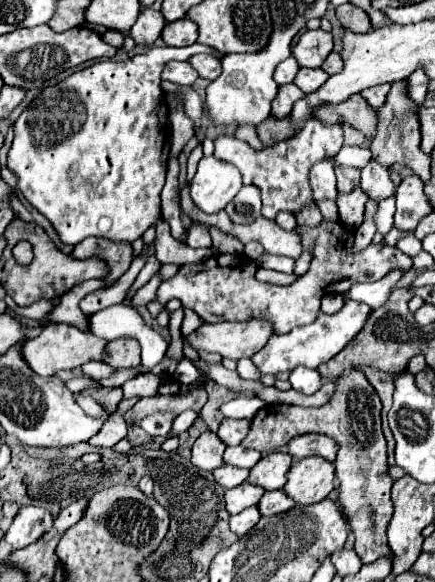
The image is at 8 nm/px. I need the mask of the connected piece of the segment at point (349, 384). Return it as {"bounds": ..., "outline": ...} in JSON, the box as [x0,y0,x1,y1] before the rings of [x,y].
{"bounds":[241,371,393,565],"outline":[[[347,371],[337,379],[337,391],[333,393],[333,399],[325,403],[323,407],[297,407],[297,405],[265,405],[251,421],[251,429],[247,437],[241,441],[243,447],[257,449],[259,453],[269,451],[281,451],[293,437],[306,433],[325,433],[333,437],[339,443],[339,453],[335,461],[335,477],[339,479],[339,503],[349,517],[351,531],[355,533],[355,551],[361,557],[365,565],[377,561],[381,555],[389,555],[391,549],[387,545],[387,525],[393,515],[393,503],[391,503],[391,485],[393,479],[389,477],[387,467],[387,453],[385,453],[385,437],[381,431],[381,401],[377,391],[373,391],[371,383],[365,379],[361,371]]]}

